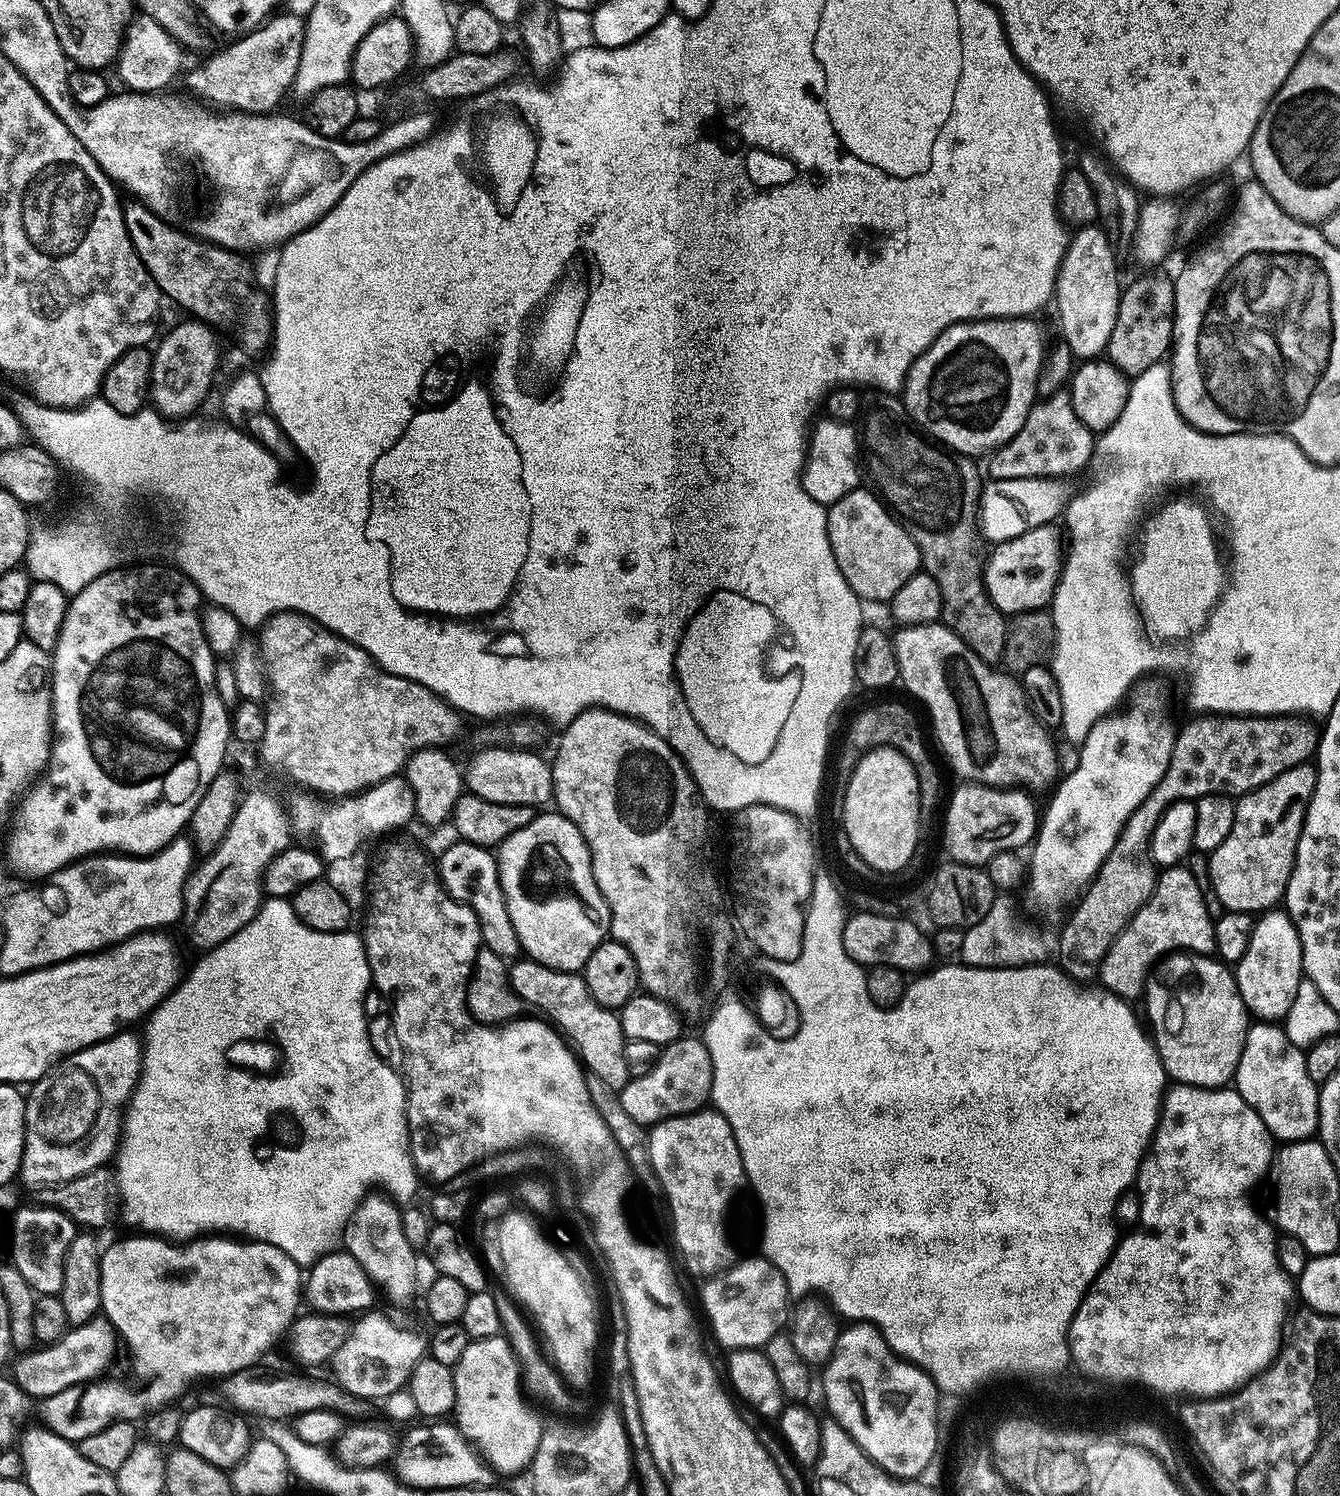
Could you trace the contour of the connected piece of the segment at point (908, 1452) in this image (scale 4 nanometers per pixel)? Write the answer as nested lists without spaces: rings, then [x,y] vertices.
[[[852,1322],[839,1333],[833,1354],[829,1357],[826,1364],[823,1365],[824,1371],[824,1400],[828,1403],[831,1419],[841,1424],[842,1427],[858,1442],[860,1449],[880,1467],[883,1472],[888,1472],[891,1476],[902,1480],[914,1480],[923,1477],[923,1472],[927,1470],[928,1463],[936,1456],[936,1443],[940,1440],[940,1432],[936,1429],[936,1420],[938,1424],[938,1389],[936,1383],[921,1370],[917,1364],[911,1364],[910,1361],[896,1355],[896,1351],[884,1341],[884,1335],[880,1333],[879,1328],[874,1324],[867,1322]]]

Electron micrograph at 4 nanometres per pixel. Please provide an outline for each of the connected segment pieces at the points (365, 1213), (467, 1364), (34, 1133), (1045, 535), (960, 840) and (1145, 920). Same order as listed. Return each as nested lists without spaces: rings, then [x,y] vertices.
[[[369,1194],[354,1210],[350,1222],[344,1228],[343,1247],[366,1270],[368,1277],[381,1293],[384,1292],[396,1304],[404,1304],[416,1292],[417,1249],[406,1242],[402,1234],[401,1209],[387,1195]]]
[[[503,1335],[468,1341],[454,1369],[454,1394],[454,1423],[480,1459],[501,1477],[512,1476],[523,1468],[525,1471],[546,1428],[540,1425],[536,1408],[526,1399],[521,1387],[521,1366]]]
[[[125,1030],[109,1040],[100,1040],[94,1046],[64,1057],[41,1080],[35,1081],[27,1089],[24,1101],[24,1153],[19,1179],[24,1179],[36,1190],[74,1180],[96,1168],[105,1167],[117,1153],[125,1107],[136,1087],[136,1079],[140,1076],[141,1059],[141,1039],[132,1030]]]
[[[1055,527],[1026,530],[1018,538],[1001,540],[991,549],[984,566],[984,585],[994,606],[1005,614],[1044,610],[1051,605],[1062,571],[1062,548]]]
[[[971,782],[959,786],[944,816],[944,848],[955,863],[984,866],[998,854],[1033,843],[1038,831],[1038,808],[1036,812],[1036,804],[1027,791],[992,788],[989,784],[980,784],[980,790],[976,790],[976,784]]]
[[[1187,866],[1165,868],[1156,877],[1150,898],[1118,934],[1100,963],[1098,980],[1115,996],[1129,1002],[1139,1001],[1148,983],[1148,974],[1161,958],[1177,951],[1212,954],[1216,951],[1216,925],[1208,913],[1201,881]]]

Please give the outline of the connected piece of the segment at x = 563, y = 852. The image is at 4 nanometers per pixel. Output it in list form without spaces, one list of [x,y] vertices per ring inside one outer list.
[[[551,811],[545,816],[533,815],[532,821],[522,826],[522,830],[514,830],[510,838],[500,843],[495,853],[496,869],[506,910],[510,910],[510,922],[514,922],[514,934],[518,934],[523,955],[559,972],[579,973],[590,954],[594,954],[597,946],[609,935],[610,914],[598,890],[598,882],[594,882],[592,855],[578,826],[561,816],[559,811]]]

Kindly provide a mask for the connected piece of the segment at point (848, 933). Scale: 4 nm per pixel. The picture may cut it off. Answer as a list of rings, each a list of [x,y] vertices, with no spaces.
[[[879,910],[874,913],[853,911],[849,915],[842,934],[846,954],[861,966],[890,966],[905,974],[923,973],[933,963],[931,960],[934,960],[932,941],[926,932],[924,936],[923,927],[900,914],[883,914]]]

